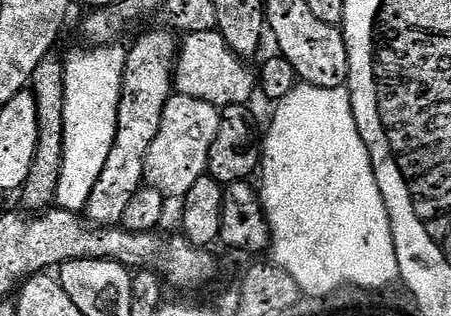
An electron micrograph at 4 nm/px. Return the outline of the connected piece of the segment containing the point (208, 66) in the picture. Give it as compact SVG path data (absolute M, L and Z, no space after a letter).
M209 30L203 34L191 34L177 51L173 67L173 89L188 98L210 102L219 108L234 108L237 102L246 102L256 94L256 84L250 80L243 59L237 58L222 39L221 34Z

